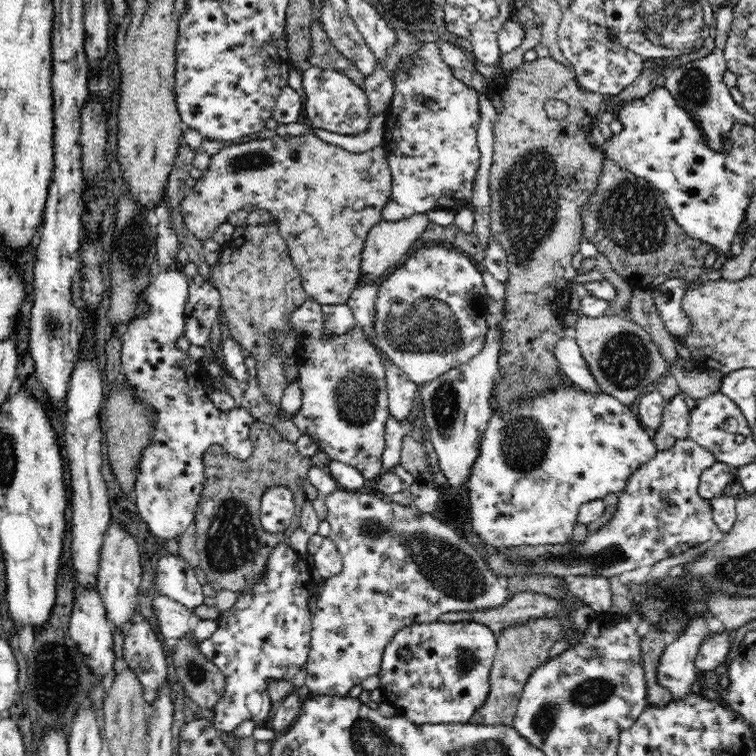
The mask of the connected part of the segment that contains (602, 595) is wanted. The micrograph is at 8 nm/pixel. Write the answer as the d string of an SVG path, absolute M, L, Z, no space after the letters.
M578 575L566 579L566 589L598 613L609 613L612 606L610 582L600 575Z

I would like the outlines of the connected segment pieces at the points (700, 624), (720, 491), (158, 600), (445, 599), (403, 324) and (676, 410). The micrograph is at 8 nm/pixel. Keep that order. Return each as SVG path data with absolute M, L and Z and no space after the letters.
M706 616L692 618L679 637L664 648L656 669L657 683L670 690L673 699L681 699L692 692L692 684L701 678L696 671L696 654L710 628Z
M716 461L700 475L699 496L704 499L714 499L724 495L724 490L737 480L738 468Z
M157 594L153 606L160 634L164 636L166 642L178 641L182 636L192 632L188 620L195 613L193 610L162 594Z
M341 488L325 496L325 504L327 507L327 520L331 526L329 538L335 543L338 553L343 560L342 570L325 579L320 588L320 594L316 597L316 604L313 607L311 625L310 650L308 654L307 678L305 685L313 696L346 696L351 688L358 686L363 680L369 676L376 675L381 669L381 660L386 645L394 638L394 635L404 627L414 624L434 623L442 614L450 612L474 612L474 610L492 610L492 608L502 608L502 604L506 604L506 599L512 596L508 591L504 581L496 576L496 573L490 570L486 564L482 552L470 545L465 539L460 537L453 528L439 522L430 514L424 514L418 511L418 508L402 506L396 502L384 502L376 495L362 494L359 491L347 491Z
M425 244L412 253L404 264L399 265L384 281L379 282L376 296L376 320L374 337L376 346L386 353L394 365L419 386L438 378L456 366L470 362L486 340L487 309L480 294L483 285L482 268L467 255L442 244Z
M681 393L665 401L662 416L657 425L677 440L689 436L690 408Z

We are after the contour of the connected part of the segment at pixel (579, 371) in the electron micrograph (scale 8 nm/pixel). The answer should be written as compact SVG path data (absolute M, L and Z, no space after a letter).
M562 337L554 348L554 356L558 359L560 372L562 372L571 383L576 384L582 390L588 392L603 392L600 385L596 383L594 376L590 374L588 363L584 361L582 351L575 339Z

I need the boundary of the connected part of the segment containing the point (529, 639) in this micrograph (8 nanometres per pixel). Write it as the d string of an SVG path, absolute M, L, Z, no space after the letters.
M573 612L554 618L526 620L526 624L512 625L498 632L497 653L490 670L490 692L486 702L470 717L470 724L513 726L514 714L526 681L535 668L549 659L553 644L564 636L564 625L569 622Z

